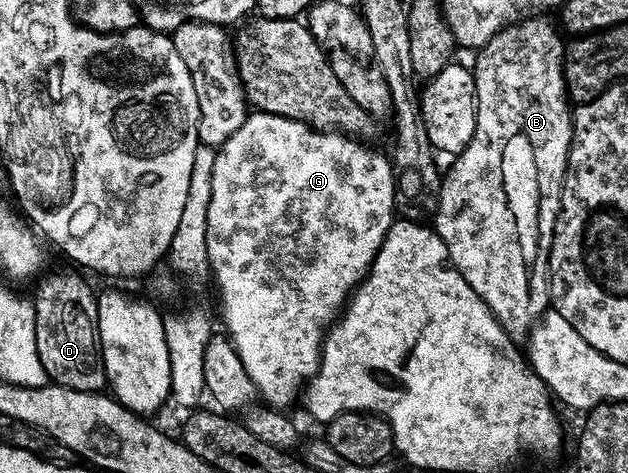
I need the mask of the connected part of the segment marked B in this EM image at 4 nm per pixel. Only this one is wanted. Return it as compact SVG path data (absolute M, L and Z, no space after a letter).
M526 16L505 26L488 44L484 44L477 51L475 62L472 62L474 75L474 100L478 107L474 121L474 135L472 140L453 159L454 162L442 176L440 188L440 204L438 213L432 219L432 229L444 240L448 248L450 263L453 264L468 280L468 284L484 300L484 304L496 316L496 320L510 333L511 338L522 340L529 335L534 323L546 313L551 305L550 300L550 245L554 239L554 225L558 219L558 209L562 206L562 182L566 178L566 161L570 155L570 141L574 139L574 119L572 117L572 103L566 93L566 77L562 71L564 65L564 41L559 27L554 26L546 16Z

